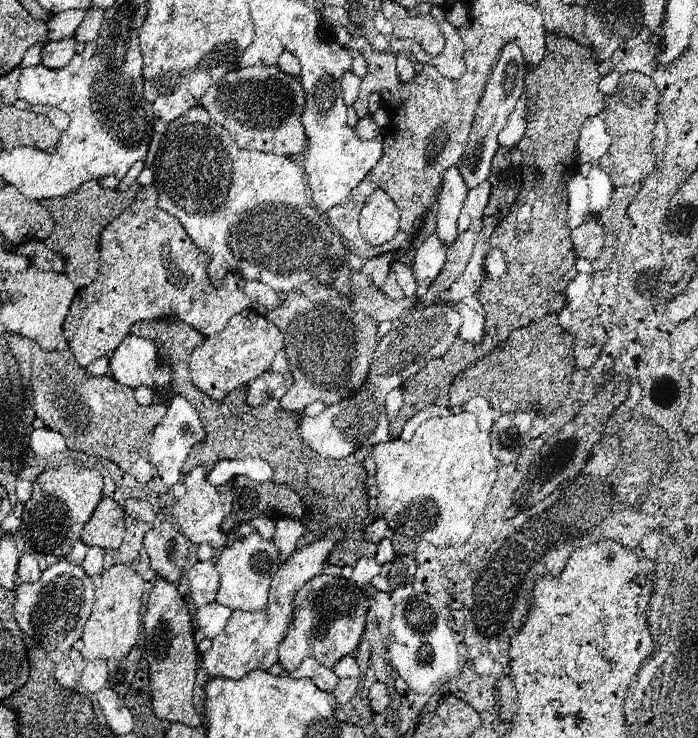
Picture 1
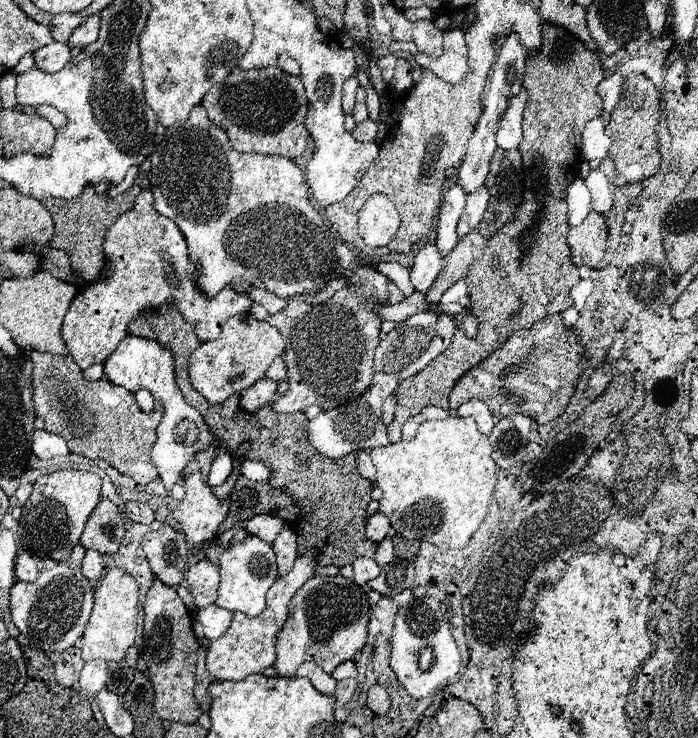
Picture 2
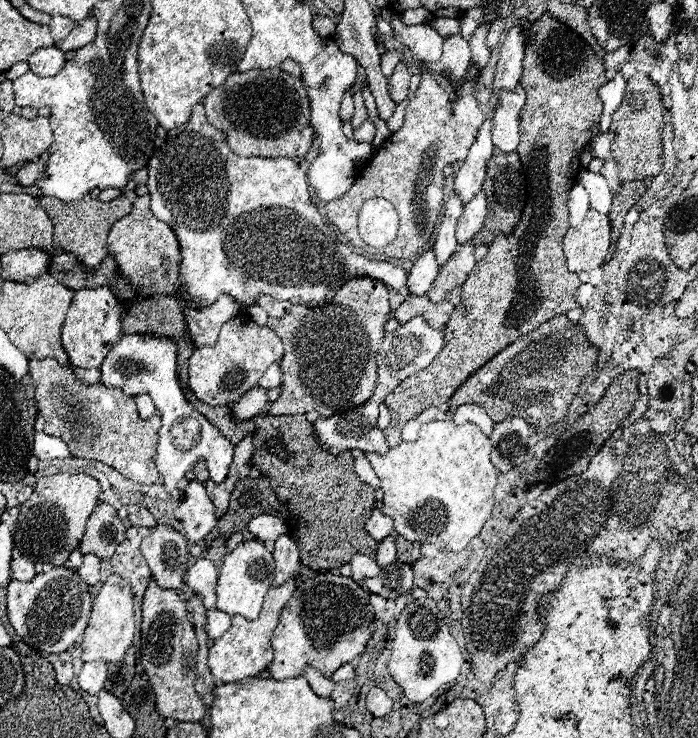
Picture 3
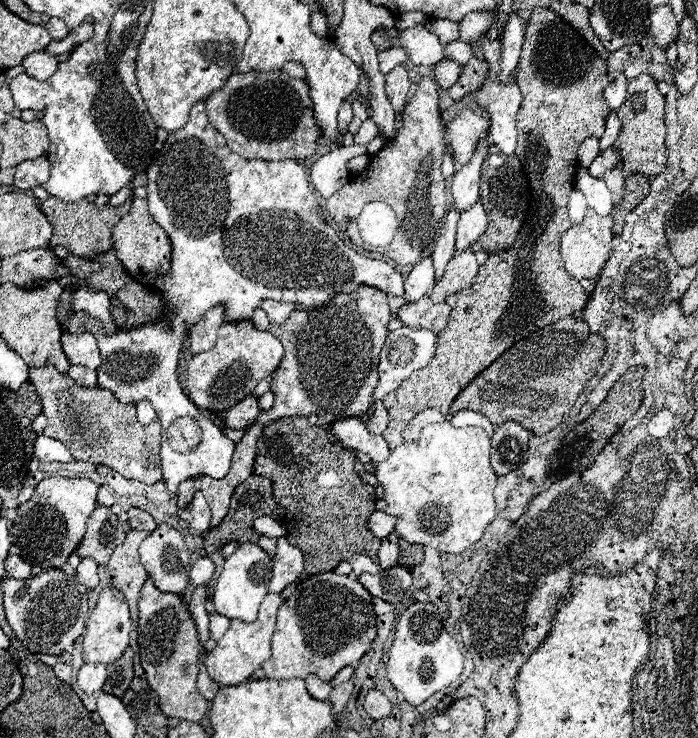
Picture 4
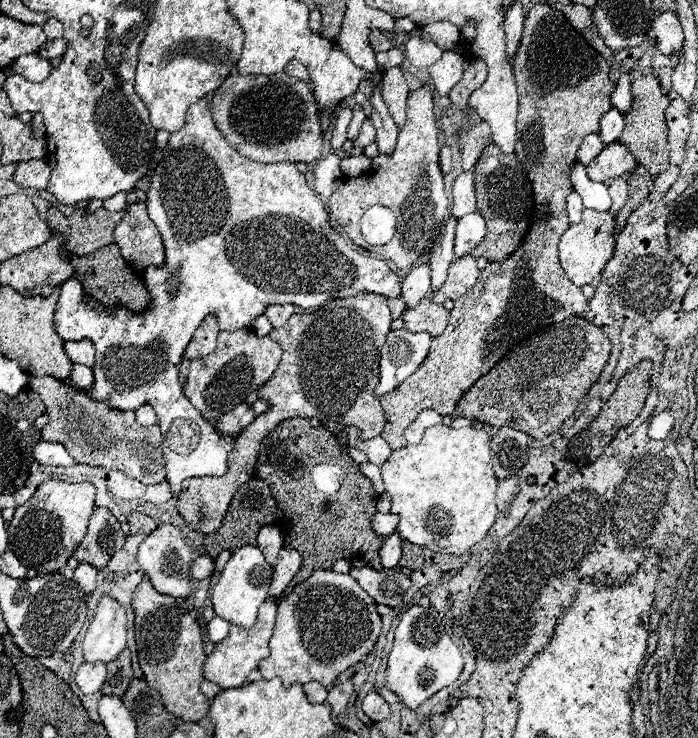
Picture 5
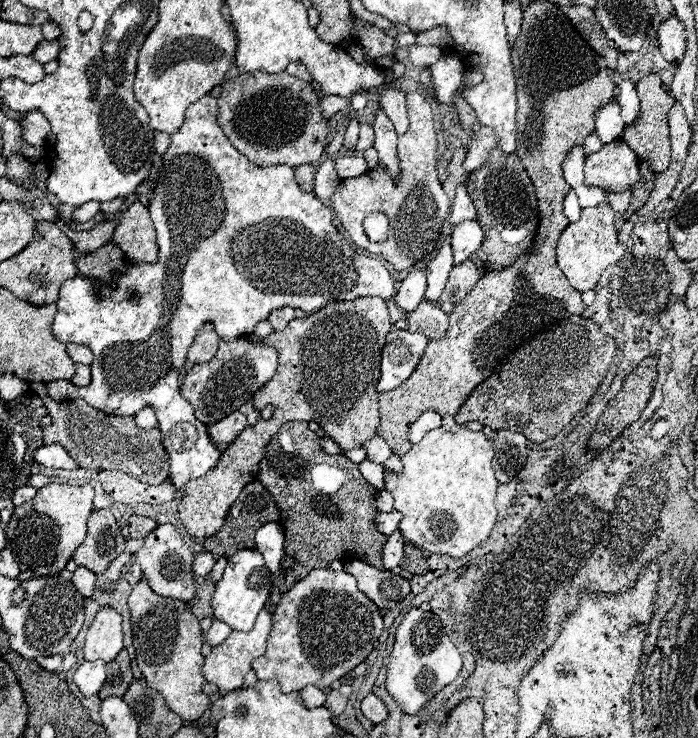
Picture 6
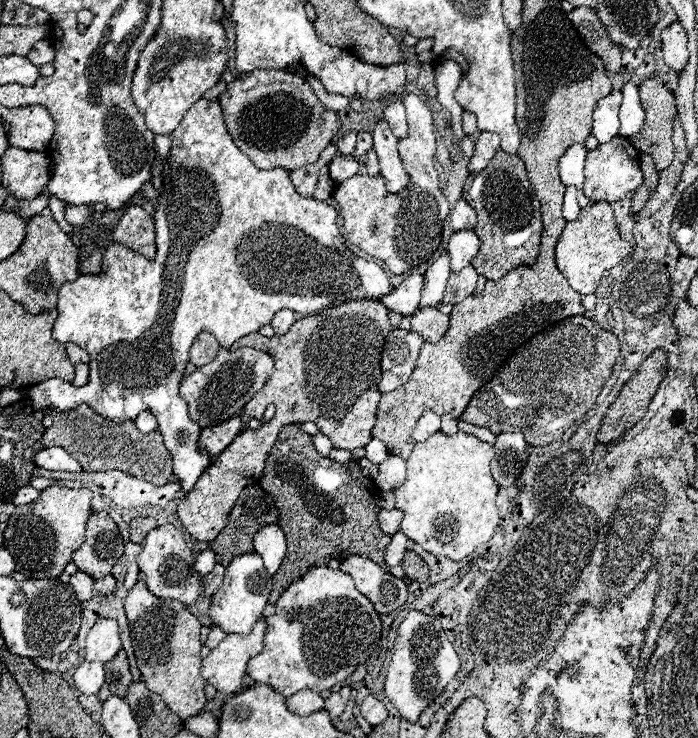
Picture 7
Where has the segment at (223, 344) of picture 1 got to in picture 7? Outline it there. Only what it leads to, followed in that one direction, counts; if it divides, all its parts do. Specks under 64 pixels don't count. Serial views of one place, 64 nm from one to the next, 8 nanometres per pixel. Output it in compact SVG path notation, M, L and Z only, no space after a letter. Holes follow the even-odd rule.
M220 348L218 356L210 364L196 368L192 374L184 376L180 382L180 396L186 400L190 408L188 412L190 418L200 428L210 428L230 420L262 388L266 378L272 374L272 364L274 364L272 358L262 350L238 348L232 352L228 348Z

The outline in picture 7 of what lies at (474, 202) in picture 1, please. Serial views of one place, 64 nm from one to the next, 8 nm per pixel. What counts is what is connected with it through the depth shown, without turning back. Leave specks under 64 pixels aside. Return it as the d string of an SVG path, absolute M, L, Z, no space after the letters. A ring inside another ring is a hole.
M460 230L456 232L450 242L448 242L448 256L450 256L450 264L452 264L452 272L460 272L460 268L466 268L470 264L470 260L476 256L480 246L478 236L474 234L474 230Z

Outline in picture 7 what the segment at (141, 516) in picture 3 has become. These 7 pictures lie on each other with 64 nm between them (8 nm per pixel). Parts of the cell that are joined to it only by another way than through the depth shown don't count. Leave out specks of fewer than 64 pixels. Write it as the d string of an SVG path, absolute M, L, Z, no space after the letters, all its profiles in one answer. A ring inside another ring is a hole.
M134 518L134 520L130 522L130 540L136 542L136 544L140 544L140 542L146 538L146 534L148 534L152 528L156 528L156 526L158 526L158 524L156 524L154 518Z

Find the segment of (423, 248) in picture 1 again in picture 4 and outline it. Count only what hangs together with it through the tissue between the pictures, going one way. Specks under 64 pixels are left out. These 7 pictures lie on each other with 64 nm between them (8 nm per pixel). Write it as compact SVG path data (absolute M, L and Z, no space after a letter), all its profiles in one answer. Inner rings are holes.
M426 258L426 260L418 262L412 268L412 272L404 278L406 302L416 302L416 300L428 296L432 286L434 286L434 266L432 266L432 258Z

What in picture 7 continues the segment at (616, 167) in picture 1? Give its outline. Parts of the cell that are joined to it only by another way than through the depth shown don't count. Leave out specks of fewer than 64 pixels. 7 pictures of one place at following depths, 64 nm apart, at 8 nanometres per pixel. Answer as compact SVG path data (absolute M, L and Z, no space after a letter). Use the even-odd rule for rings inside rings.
M652 76L652 78L644 80L638 86L638 90L640 90L642 108L646 112L646 120L644 120L644 130L640 134L632 136L630 142L638 152L650 154L654 158L656 170L666 170L670 166L670 162L674 160L674 146L672 146L672 128L674 128L674 116L676 116L674 94L666 88L662 78L658 78L658 76Z

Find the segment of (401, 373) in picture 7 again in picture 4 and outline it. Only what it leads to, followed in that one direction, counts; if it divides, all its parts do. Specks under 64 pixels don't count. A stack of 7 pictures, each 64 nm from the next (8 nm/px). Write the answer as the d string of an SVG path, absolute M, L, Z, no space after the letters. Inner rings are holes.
M406 326L400 328L400 330L392 330L386 336L386 342L384 342L382 352L380 352L380 364L378 364L380 380L378 380L378 386L374 390L374 400L384 398L388 392L396 390L398 384L402 380L406 380L414 370L424 368L432 360L434 344L436 344L436 334L434 332L428 332L428 330L412 330L412 328L406 328Z

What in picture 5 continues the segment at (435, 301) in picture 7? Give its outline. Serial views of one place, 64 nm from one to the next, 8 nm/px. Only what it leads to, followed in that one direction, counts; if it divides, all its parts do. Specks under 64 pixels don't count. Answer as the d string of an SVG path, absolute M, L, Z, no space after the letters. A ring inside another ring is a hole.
M450 218L446 222L444 236L430 258L430 268L432 268L432 290L430 292L432 294L436 294L440 290L440 284L444 284L450 262L454 260L454 232L456 232L456 220Z

